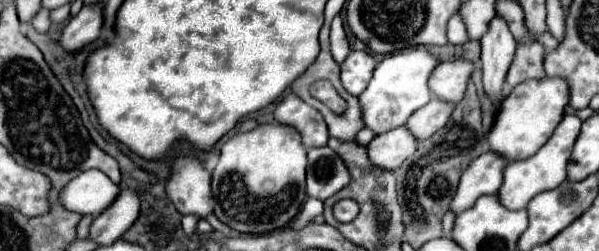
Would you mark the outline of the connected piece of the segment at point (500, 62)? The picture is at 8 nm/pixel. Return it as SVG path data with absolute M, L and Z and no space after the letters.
M496 17L490 31L480 39L482 43L482 83L488 99L498 107L504 99L504 81L514 59L516 41L504 19Z

